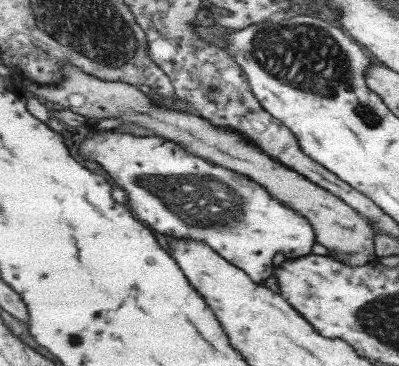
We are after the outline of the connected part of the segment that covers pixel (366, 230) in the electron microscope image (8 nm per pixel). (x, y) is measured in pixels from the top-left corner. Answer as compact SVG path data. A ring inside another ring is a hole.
M66 64L66 66L64 66L64 77L59 84L55 85L38 84L32 79L24 76L17 76L16 78L24 78L24 80L20 80L20 82L26 84L26 91L33 93L37 98L40 97L40 99L46 99L46 101L61 105L72 113L83 116L87 120L90 118L119 118L124 124L141 125L142 128L147 128L151 130L153 134L179 144L179 146L185 148L188 152L200 158L204 158L204 160L209 160L210 162L216 163L218 166L227 167L230 170L234 170L249 177L252 181L261 184L272 195L272 198L279 200L284 206L293 208L302 216L305 216L314 227L317 242L329 250L329 255L332 258L342 259L344 264L349 264L350 266L364 266L377 258L378 254L375 249L375 227L367 217L364 217L358 210L352 208L347 202L344 202L344 199L340 198L338 195L332 194L318 183L311 182L308 178L304 178L300 172L293 171L291 168L284 166L280 161L272 158L272 155L269 155L266 151L262 151L259 146L256 146L241 132L213 125L207 118L200 115L196 116L194 114L186 114L186 112L178 112L178 110L170 110L170 108L162 108L162 106L158 106L158 104L152 102L152 98L146 94L145 88L120 81L100 80L100 78L96 78L96 76L92 76L92 74L82 72L82 70L80 70L78 66L74 66L74 64ZM72 94L82 95L85 98L85 102L79 107L70 106L70 102L68 102L67 99L70 98Z

